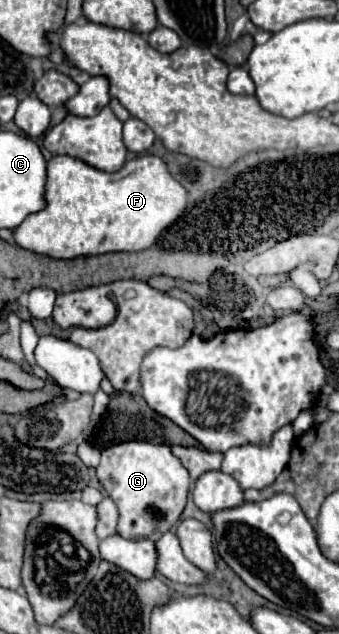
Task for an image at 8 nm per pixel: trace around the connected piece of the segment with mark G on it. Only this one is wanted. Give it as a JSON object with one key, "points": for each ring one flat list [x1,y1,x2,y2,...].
{"points":[[137,440,113,444,103,450,97,476,119,508,117,534,123,538,149,538,157,542,165,530,171,530,179,522,187,504,189,474,171,454,169,446,155,446]]}

